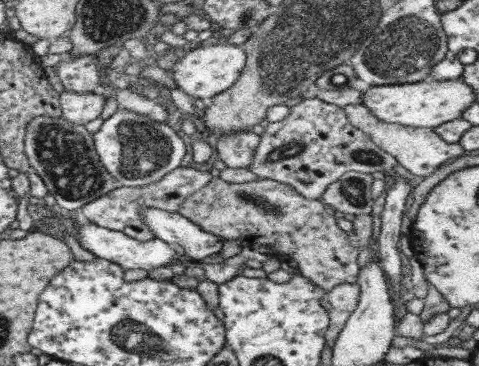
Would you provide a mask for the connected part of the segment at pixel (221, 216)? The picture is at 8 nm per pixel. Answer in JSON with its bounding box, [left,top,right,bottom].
[178,178,360,292]

